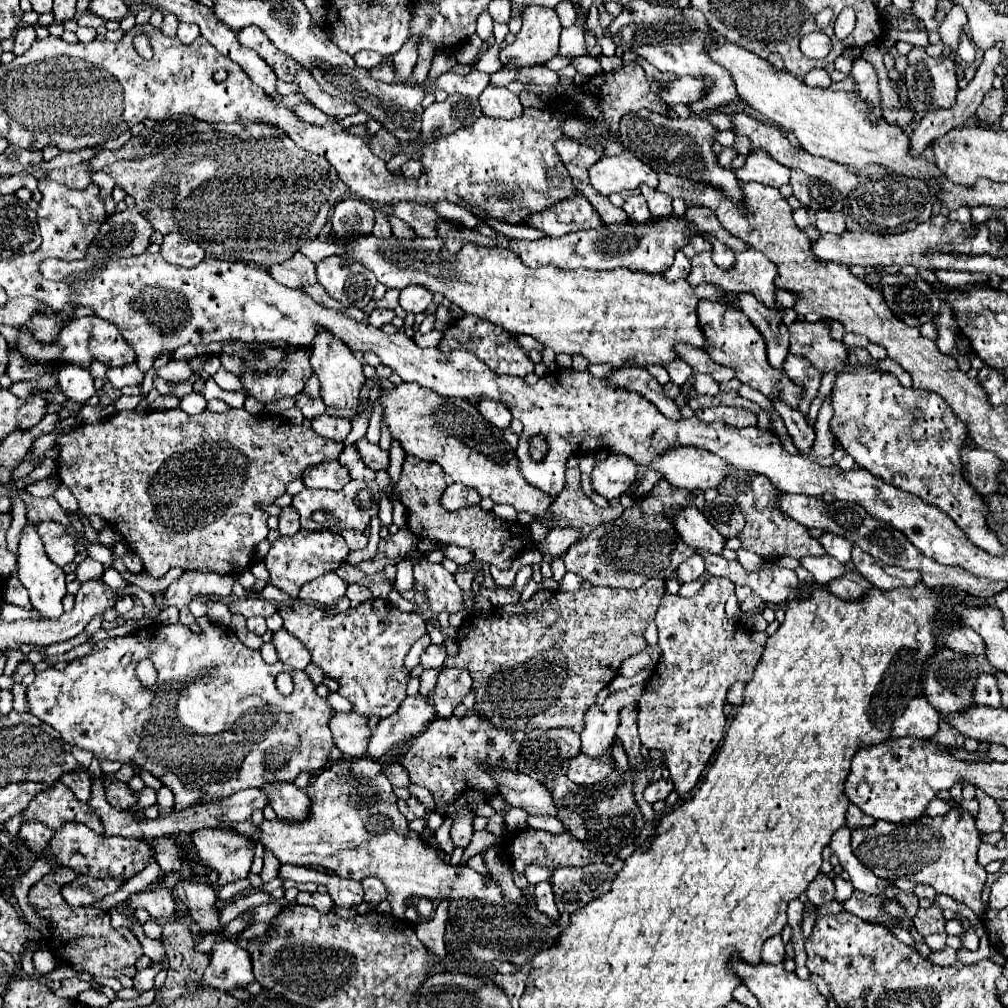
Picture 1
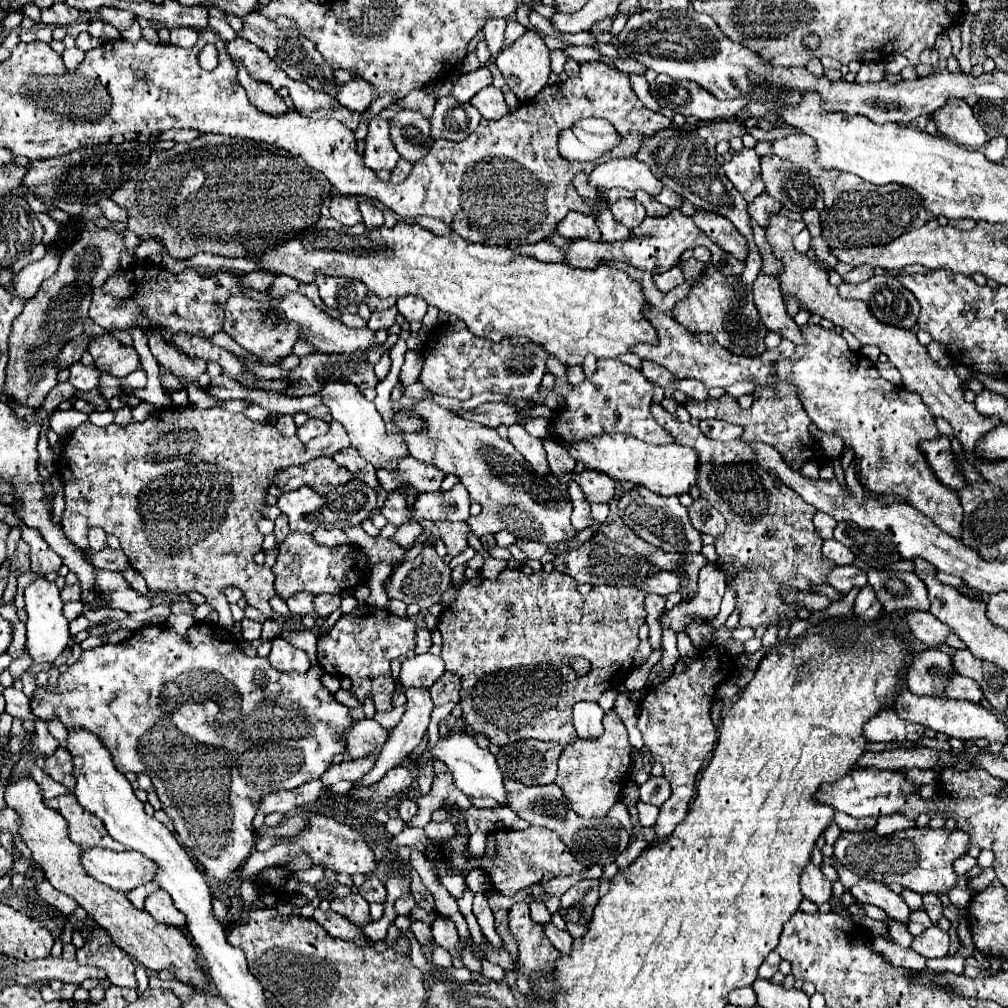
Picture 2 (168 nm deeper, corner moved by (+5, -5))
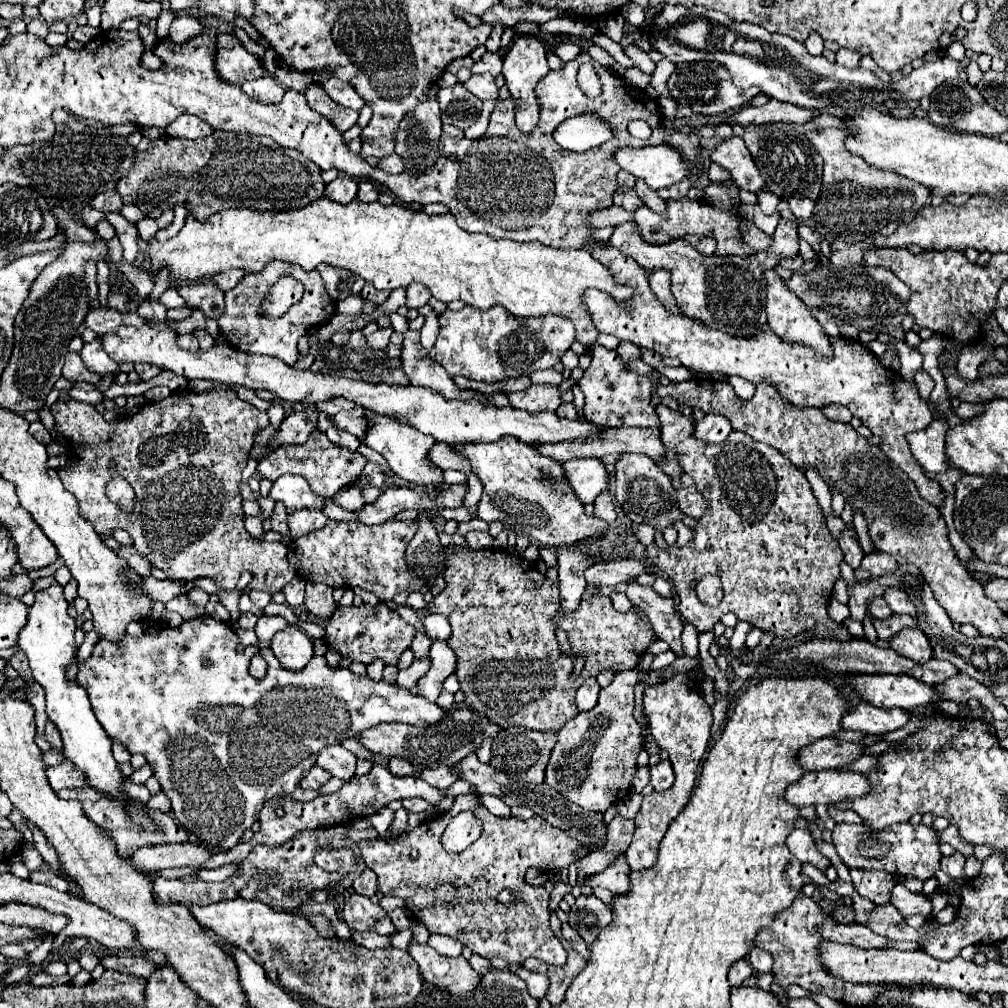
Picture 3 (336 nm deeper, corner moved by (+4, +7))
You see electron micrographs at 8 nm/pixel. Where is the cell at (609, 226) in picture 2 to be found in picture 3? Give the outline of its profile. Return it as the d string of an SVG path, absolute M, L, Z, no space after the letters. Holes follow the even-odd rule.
M780 220L776 232L772 234L772 244L768 250L756 252L752 258L740 256L702 256L684 238L672 240L670 244L652 246L642 240L635 224L624 222L617 225L610 236L610 244L622 254L632 256L642 268L658 270L668 268L672 274L672 294L682 314L696 318L710 328L728 332L732 336L754 336L760 326L766 324L766 280L764 270L774 268L782 256L798 254L798 222Z

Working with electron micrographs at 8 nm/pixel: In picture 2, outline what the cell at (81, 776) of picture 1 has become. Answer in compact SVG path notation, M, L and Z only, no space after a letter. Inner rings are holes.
M57 748L53 756L49 756L45 760L45 772L61 782L63 786L67 786L71 792L75 788L75 776L73 776L73 760L71 760L71 754L65 750L65 748Z

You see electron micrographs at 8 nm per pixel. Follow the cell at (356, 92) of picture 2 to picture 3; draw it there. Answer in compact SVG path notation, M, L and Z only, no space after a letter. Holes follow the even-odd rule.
M330 78L322 84L328 92L328 96L338 102L340 106L346 106L346 108L352 108L352 110L360 110L366 100L356 92L356 88L352 88L350 82L344 82L340 78Z

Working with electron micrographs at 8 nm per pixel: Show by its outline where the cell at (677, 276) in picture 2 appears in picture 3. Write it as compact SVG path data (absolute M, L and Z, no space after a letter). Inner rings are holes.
M664 268L654 270L654 272L650 272L648 280L650 280L650 288L652 288L652 292L658 296L658 300L660 300L670 312L680 314L680 310L676 308L676 302L674 302L674 296L672 296L672 292L670 292L670 272L664 270Z

